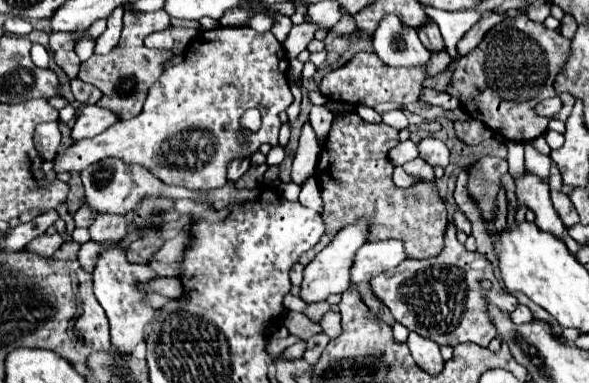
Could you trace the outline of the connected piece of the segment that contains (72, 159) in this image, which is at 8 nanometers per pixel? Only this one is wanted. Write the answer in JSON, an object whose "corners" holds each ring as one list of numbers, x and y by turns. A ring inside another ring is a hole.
{"corners":[[249,26,215,28,197,34,189,42,185,52,187,54,183,56,183,60,175,66,169,66,161,74,161,80,157,80,149,88,143,112,139,116,131,120,119,120,95,138,73,142,69,148,65,148,63,154,55,156,53,170,57,174,81,172,87,166,97,164,105,158,119,158,129,166,139,164,147,168,165,184,183,186,189,190,211,190,227,184,227,164,231,160,253,156,261,144,277,146,281,128,279,114,289,108,293,102,293,94,287,82,289,58,281,42,273,36,273,32,255,32],[249,108,257,108,261,112,261,130,255,134,245,134,241,126,241,116],[193,116,225,116,225,120,193,120]]}

